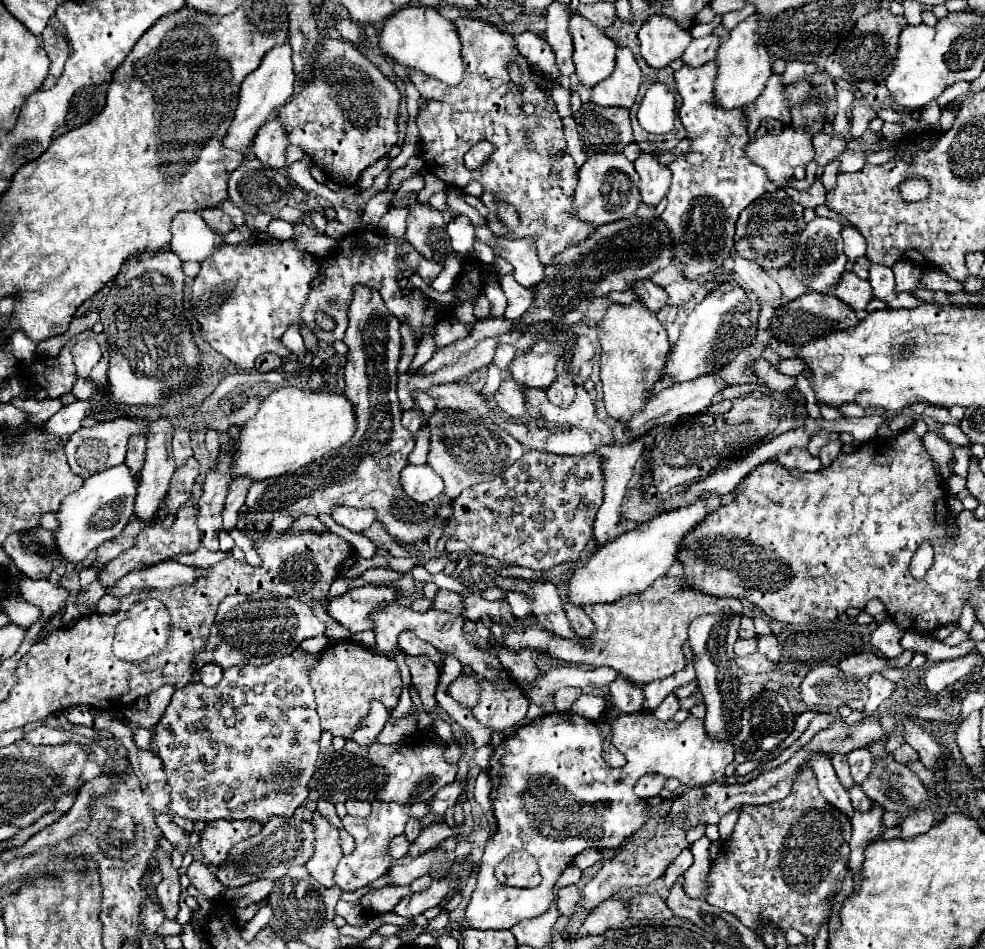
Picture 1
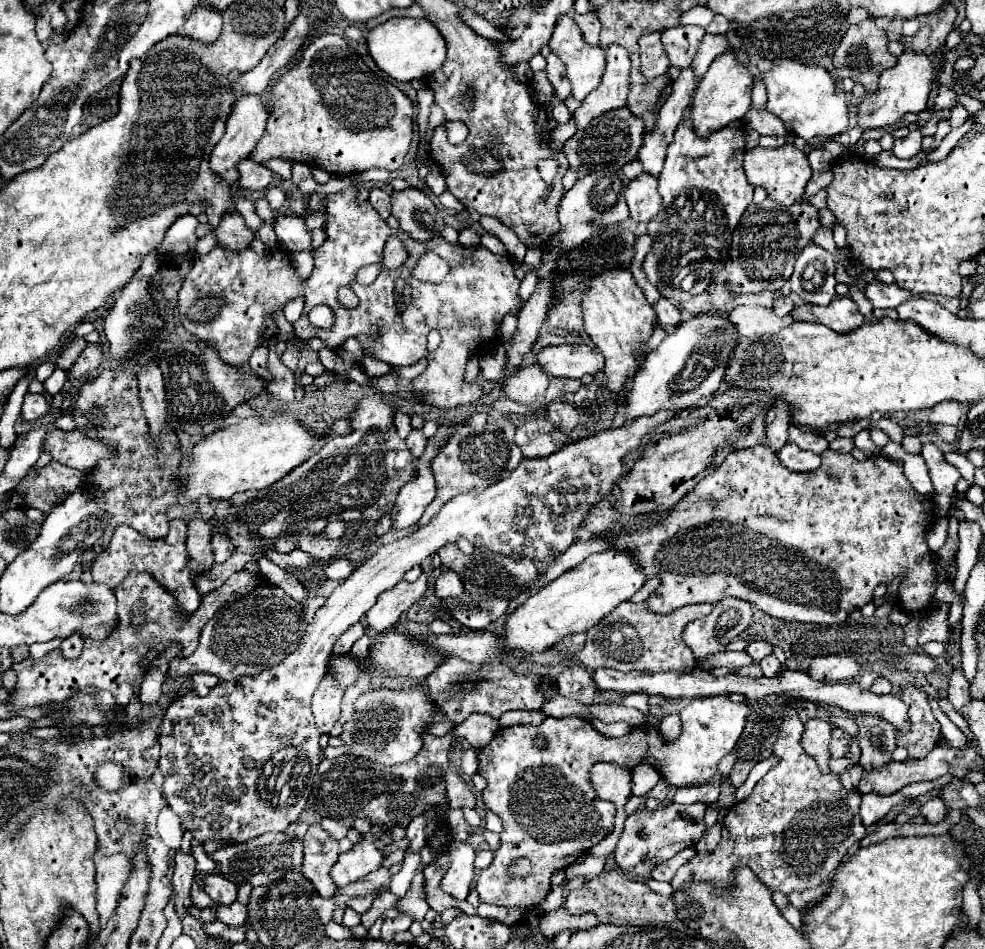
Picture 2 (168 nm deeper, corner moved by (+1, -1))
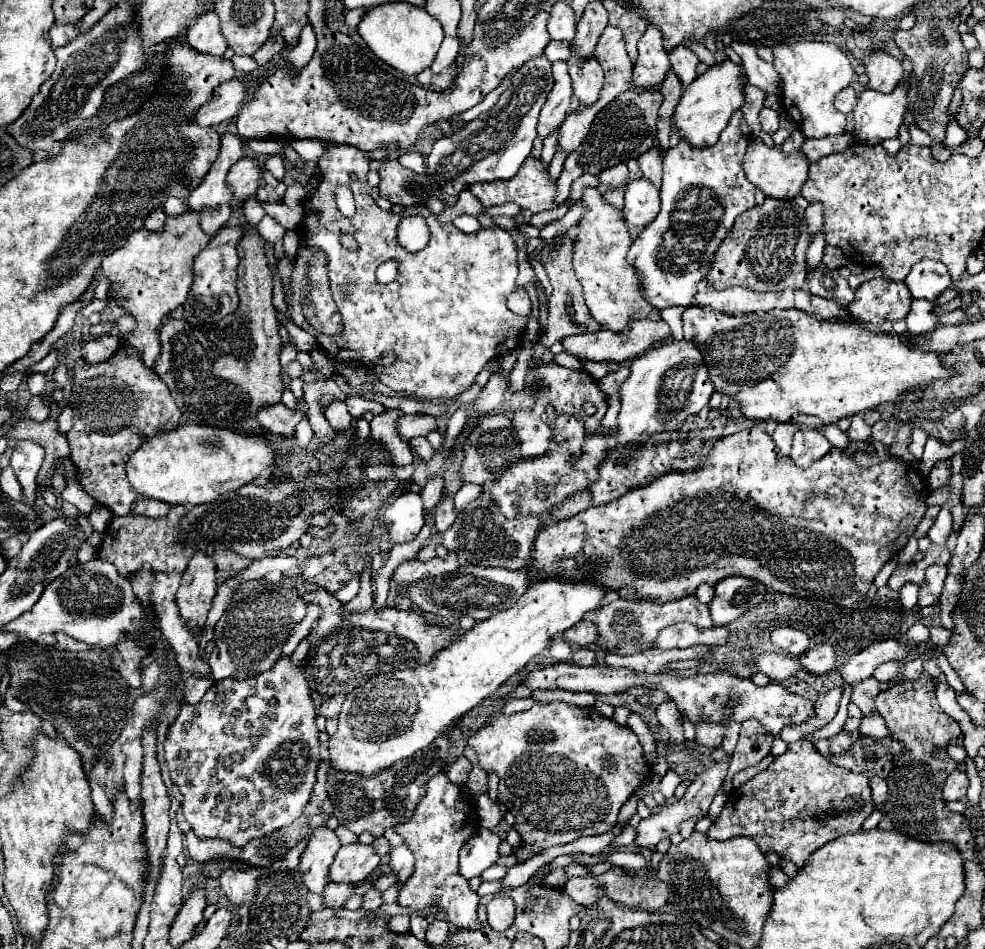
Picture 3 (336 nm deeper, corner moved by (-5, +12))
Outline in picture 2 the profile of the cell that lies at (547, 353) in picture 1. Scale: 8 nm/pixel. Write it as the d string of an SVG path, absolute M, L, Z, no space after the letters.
M588 345L544 347L538 353L538 363L544 373L552 377L570 377L570 379L598 375L604 369L602 353L594 351Z

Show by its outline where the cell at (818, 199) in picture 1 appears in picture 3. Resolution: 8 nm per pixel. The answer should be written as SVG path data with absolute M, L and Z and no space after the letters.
M820 230L816 236L814 236L814 240L812 240L812 244L810 244L810 248L806 250L806 262L808 262L808 266L816 266L820 260L822 260L822 256L824 256L824 246L826 246L826 242L824 242L824 230Z

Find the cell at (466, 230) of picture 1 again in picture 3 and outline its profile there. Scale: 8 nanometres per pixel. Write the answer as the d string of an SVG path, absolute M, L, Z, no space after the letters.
M458 216L454 220L454 226L466 234L476 234L480 230L480 222L474 216Z

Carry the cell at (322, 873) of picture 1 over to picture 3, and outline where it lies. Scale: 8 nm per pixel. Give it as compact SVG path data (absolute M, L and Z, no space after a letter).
M318 826L312 830L312 838L302 852L300 870L304 872L304 884L310 892L322 894L328 884L330 866L340 848L340 840L328 826Z

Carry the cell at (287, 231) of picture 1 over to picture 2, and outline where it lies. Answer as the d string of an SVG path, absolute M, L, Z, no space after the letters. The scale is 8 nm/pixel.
M258 197L258 199L254 201L254 207L256 207L256 213L258 213L264 221L268 221L268 223L274 221L274 211L270 209L270 205L266 203L264 197Z

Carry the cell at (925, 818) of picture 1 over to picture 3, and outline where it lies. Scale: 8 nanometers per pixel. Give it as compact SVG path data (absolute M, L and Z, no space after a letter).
M956 770L946 778L944 788L942 788L942 798L944 800L962 800L966 796L966 790L968 790L966 772Z

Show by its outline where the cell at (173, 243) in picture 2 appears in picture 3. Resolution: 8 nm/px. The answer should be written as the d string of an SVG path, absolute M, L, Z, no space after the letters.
M168 198L166 204L164 204L164 212L170 216L170 218L178 218L178 216L184 216L190 212L190 208L186 206L186 202L182 198Z

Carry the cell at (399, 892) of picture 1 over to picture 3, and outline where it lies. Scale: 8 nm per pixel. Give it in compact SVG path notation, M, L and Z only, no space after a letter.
M368 890L366 894L364 894L364 906L362 908L366 908L366 910L376 910L376 908L380 908L382 906L382 892L378 892L378 890Z

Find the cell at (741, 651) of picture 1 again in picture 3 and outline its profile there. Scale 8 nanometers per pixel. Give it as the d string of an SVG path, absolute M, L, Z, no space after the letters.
M774 628L770 634L770 640L776 648L784 650L786 654L800 656L808 648L808 636L796 628Z

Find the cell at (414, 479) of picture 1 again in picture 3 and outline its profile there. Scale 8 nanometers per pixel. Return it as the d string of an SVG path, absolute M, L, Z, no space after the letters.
M420 492L398 496L384 512L384 522L390 532L390 542L410 542L424 524L424 504Z

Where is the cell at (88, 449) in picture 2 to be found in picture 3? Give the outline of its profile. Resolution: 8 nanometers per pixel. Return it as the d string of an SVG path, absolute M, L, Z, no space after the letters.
M52 402L50 418L46 418L44 422L36 422L30 418L22 420L6 434L6 436L16 438L16 440L36 442L46 450L46 458L44 458L44 464L42 464L40 474L38 474L38 484L52 474L54 468L50 468L50 462L54 462L56 458L68 458L70 456L68 438L64 434L60 434L60 430L58 430L58 422L56 422L58 414L60 414L60 406L56 402Z

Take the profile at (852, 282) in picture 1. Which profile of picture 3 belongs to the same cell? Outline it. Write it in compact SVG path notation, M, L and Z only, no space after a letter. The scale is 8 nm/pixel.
M920 260L918 264L912 266L910 274L904 278L904 284L908 286L908 290L914 298L934 300L944 290L950 288L952 280L948 278L948 270L942 262Z

